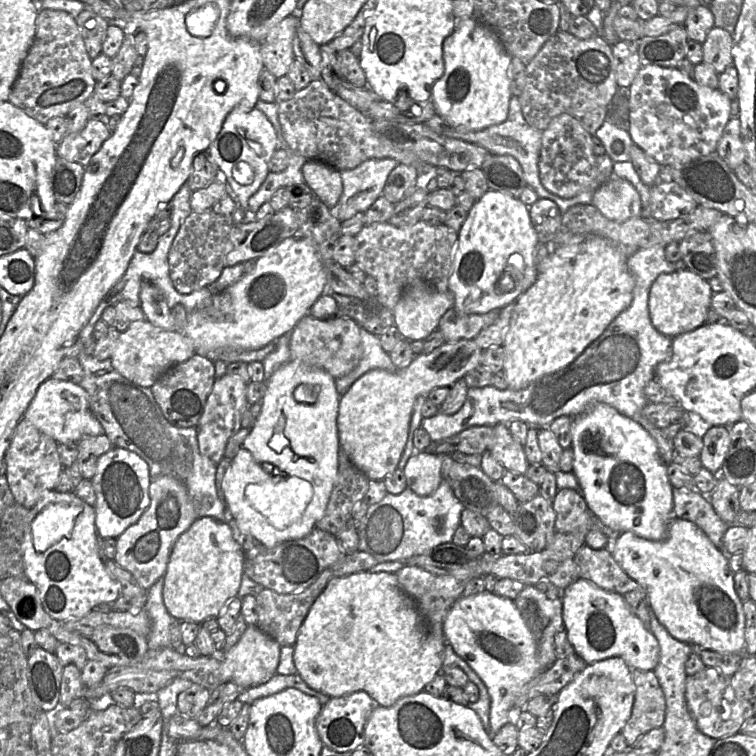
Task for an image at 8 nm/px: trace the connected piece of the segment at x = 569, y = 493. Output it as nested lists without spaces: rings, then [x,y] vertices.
[[[565,488],[558,490],[552,506],[556,513],[557,532],[571,533],[594,517],[580,490]]]

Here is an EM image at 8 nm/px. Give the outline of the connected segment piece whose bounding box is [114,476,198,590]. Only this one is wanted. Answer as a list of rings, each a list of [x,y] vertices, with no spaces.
[[[174,477],[153,478],[149,487],[149,497],[149,506],[138,521],[116,539],[114,558],[114,561],[129,571],[146,590],[164,576],[175,542],[198,518],[185,485]]]

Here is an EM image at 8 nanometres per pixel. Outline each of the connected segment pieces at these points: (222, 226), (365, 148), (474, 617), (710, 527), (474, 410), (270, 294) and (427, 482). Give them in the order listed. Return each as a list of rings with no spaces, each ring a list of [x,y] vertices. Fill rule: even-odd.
[[[212,209],[202,213],[192,211],[184,220],[168,254],[170,278],[180,294],[190,294],[209,287],[220,277],[225,267],[225,258],[229,250],[229,235],[233,226],[232,215],[220,215]]]
[[[322,80],[297,91],[293,98],[278,102],[282,138],[289,149],[307,160],[320,160],[338,171],[354,169],[369,159],[392,158],[418,167],[416,156],[384,144],[374,133],[373,119],[343,100]]]
[[[486,590],[457,599],[445,618],[443,635],[455,654],[469,665],[487,688],[490,696],[489,736],[492,738],[509,723],[508,712],[515,706],[515,697],[521,688],[543,671],[539,664],[534,637],[512,599]]]
[[[675,489],[673,498],[674,518],[694,523],[717,548],[722,549],[724,533],[730,525],[717,515],[708,495],[697,490]]]
[[[657,245],[649,249],[640,249],[628,257],[627,264],[634,275],[633,298],[630,306],[617,316],[603,333],[571,363],[556,372],[537,379],[520,390],[510,388],[499,390],[492,385],[482,388],[469,387],[465,403],[458,412],[452,415],[439,412],[434,416],[423,418],[420,428],[428,432],[432,441],[438,441],[455,436],[473,426],[494,426],[516,420],[523,421],[535,428],[547,427],[561,416],[577,416],[595,404],[604,403],[638,422],[656,441],[663,461],[666,464],[675,463],[676,452],[672,439],[664,434],[664,428],[654,426],[642,415],[642,410],[648,403],[644,395],[645,386],[655,377],[656,367],[672,356],[673,338],[660,333],[653,326],[648,308],[649,292],[655,279],[661,274],[676,271],[674,263],[667,261],[664,247]]]
[[[295,236],[283,240],[260,257],[251,273],[244,274],[236,283],[214,293],[208,307],[187,312],[186,323],[180,329],[177,328],[165,296],[156,286],[146,281],[141,282],[139,299],[146,321],[167,331],[180,331],[193,341],[195,354],[217,361],[220,360],[219,355],[225,351],[259,349],[285,333],[291,333],[299,320],[326,291],[326,273],[317,249],[310,239]]]
[[[422,451],[408,459],[403,472],[408,488],[419,496],[429,496],[443,480],[442,458]]]

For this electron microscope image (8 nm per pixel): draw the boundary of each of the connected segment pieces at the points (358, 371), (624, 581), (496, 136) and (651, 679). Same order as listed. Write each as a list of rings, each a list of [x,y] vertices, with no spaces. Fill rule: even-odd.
[[[360,329],[362,356],[357,367],[348,374],[336,379],[337,392],[342,396],[349,387],[362,375],[373,369],[383,369],[390,372],[396,370],[389,353],[380,345],[379,336]]]
[[[582,546],[574,556],[581,579],[593,582],[600,588],[624,595],[640,587],[615,561],[610,550],[595,550]]]
[[[512,96],[509,103],[509,111],[507,119],[497,125],[492,125],[482,130],[468,130],[453,125],[439,114],[435,114],[426,123],[436,133],[449,138],[459,139],[473,143],[485,148],[490,153],[509,155],[514,157],[522,167],[524,178],[529,187],[531,187],[540,198],[549,199],[555,202],[562,213],[577,204],[591,204],[593,193],[595,190],[584,191],[572,198],[562,198],[549,192],[540,181],[538,159],[541,148],[542,131],[530,126],[525,120],[519,98]]]
[[[632,669],[636,686],[631,716],[622,728],[622,734],[630,747],[652,729],[661,728],[665,721],[666,702],[655,671]]]

